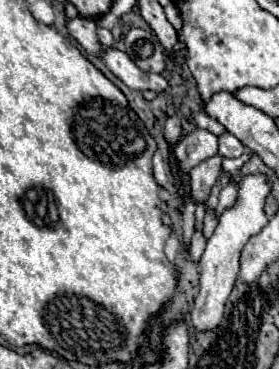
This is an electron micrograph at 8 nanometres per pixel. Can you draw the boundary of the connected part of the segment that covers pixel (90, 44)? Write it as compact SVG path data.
M76 16L74 20L68 22L68 32L72 38L76 38L80 42L80 46L92 54L92 56L100 56L102 54L102 44L98 42L96 36L96 22L88 20L88 18L80 18Z

